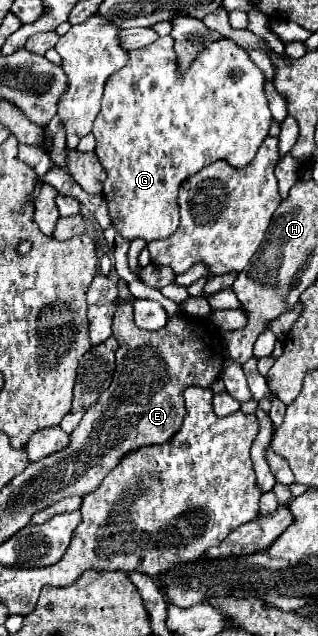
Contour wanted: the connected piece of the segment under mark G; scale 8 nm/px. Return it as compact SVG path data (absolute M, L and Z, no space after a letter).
M128 28L120 32L122 46L128 52L128 64L108 78L102 96L102 108L94 120L92 134L96 138L96 156L100 158L108 178L104 182L104 198L112 226L126 240L142 238L146 242L164 240L178 228L178 188L184 178L216 160L226 160L234 168L244 168L268 136L272 114L264 96L264 74L254 66L248 54L232 44L232 40L216 40L192 60L190 68L180 72L172 36L158 38L152 28Z

